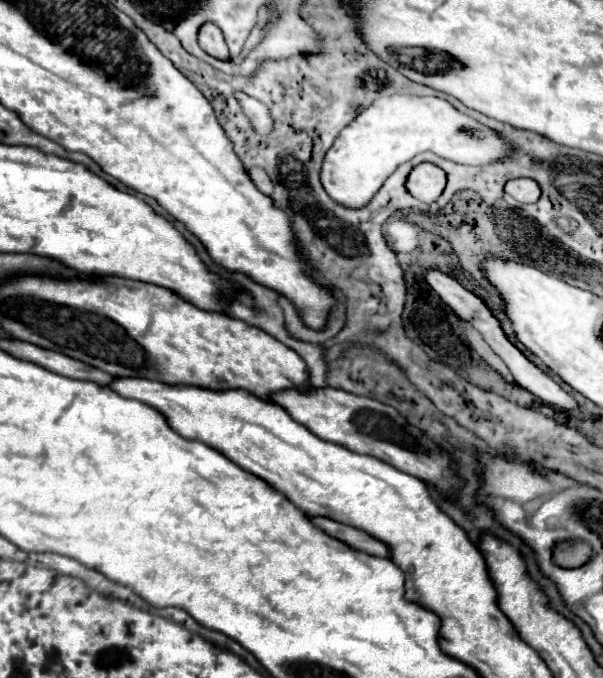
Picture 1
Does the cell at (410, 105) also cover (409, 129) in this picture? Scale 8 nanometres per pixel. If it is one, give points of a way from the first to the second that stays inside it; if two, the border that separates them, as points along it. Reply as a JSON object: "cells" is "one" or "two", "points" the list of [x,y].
{"cells":"one","points":[[410,117]]}

